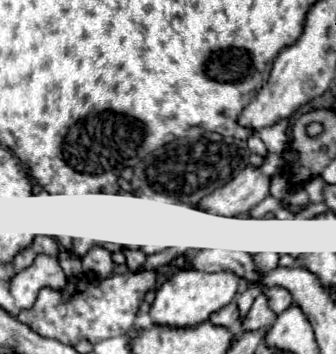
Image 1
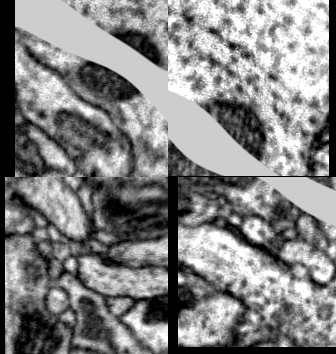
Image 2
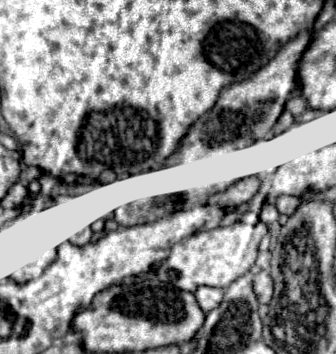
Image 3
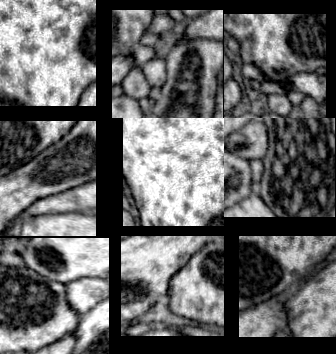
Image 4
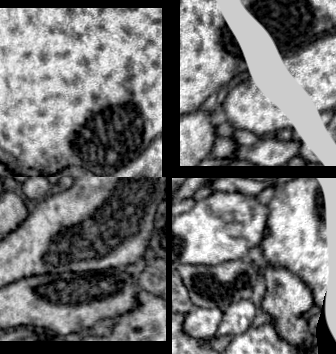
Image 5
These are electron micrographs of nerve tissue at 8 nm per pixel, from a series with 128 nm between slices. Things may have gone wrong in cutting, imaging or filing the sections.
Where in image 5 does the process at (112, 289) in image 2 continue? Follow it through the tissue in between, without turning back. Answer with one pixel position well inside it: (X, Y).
(224, 227)

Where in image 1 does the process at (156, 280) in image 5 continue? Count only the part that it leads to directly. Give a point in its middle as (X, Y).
(229, 317)

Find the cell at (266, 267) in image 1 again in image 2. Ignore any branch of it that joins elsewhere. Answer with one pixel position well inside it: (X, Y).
(97, 330)

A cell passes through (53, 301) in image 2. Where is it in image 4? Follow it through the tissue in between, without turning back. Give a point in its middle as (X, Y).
(251, 143)

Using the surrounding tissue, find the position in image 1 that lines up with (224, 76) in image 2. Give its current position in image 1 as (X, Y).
(110, 76)

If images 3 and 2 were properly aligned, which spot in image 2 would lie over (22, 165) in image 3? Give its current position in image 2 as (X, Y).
(307, 166)

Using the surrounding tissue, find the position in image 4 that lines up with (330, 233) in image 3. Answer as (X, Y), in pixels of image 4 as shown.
(213, 115)

